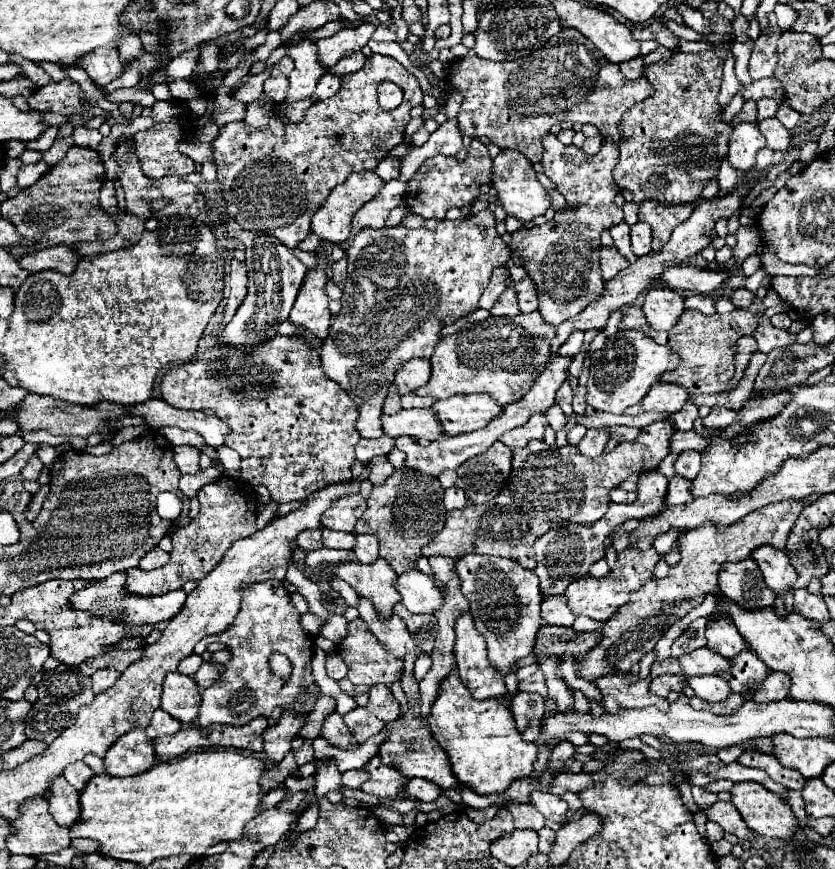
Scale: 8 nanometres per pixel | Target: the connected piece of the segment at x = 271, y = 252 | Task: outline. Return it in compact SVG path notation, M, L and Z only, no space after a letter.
M231 218L225 220L225 230L231 238L237 238L245 244L245 264L249 272L249 290L239 306L237 314L231 318L231 322L225 326L223 334L219 336L219 342L225 342L229 346L257 346L259 342L265 342L267 338L277 334L277 326L287 320L293 302L297 298L297 292L307 276L307 266L303 266L295 256L293 250L283 246L277 238L271 238L269 234L255 234L243 230L237 222Z

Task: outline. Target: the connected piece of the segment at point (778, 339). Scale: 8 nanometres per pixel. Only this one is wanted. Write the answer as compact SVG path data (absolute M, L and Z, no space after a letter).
M765 310L759 326L755 328L755 334L751 334L757 342L757 348L753 352L769 354L775 348L783 348L783 346L789 346L795 342L795 334L791 334L789 330L779 330L779 328L771 326L771 322L769 322L771 316L773 316L773 310Z

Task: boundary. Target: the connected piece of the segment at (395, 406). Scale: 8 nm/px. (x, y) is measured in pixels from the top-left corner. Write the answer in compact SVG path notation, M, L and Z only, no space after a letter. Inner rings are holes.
M395 384L389 386L389 396L385 400L385 406L383 406L383 414L397 414L401 410L401 396L395 388Z

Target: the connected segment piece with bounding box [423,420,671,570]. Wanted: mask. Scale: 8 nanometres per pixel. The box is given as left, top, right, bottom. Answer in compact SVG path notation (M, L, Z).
M659 420L659 422L653 422L651 426L641 428L641 434L633 442L621 442L615 446L613 452L601 454L599 458L583 458L583 454L579 454L577 448L571 444L565 444L559 448L559 446L549 446L543 440L531 440L529 446L513 450L511 476L509 476L509 484L503 488L503 492L489 504L481 504L481 506L473 504L473 506L449 512L439 536L433 542L429 542L427 546L423 546L423 556L427 556L427 558L429 556L449 556L449 558L457 560L465 554L489 554L489 556L511 558L511 560L519 562L523 568L533 570L535 568L533 544L539 536L543 536L547 530L551 530L553 526L559 526L563 522L591 524L591 522L601 520L611 504L611 498L609 498L611 488L619 486L631 474L655 470L659 466L659 462L667 456L669 436L671 436L671 422Z

